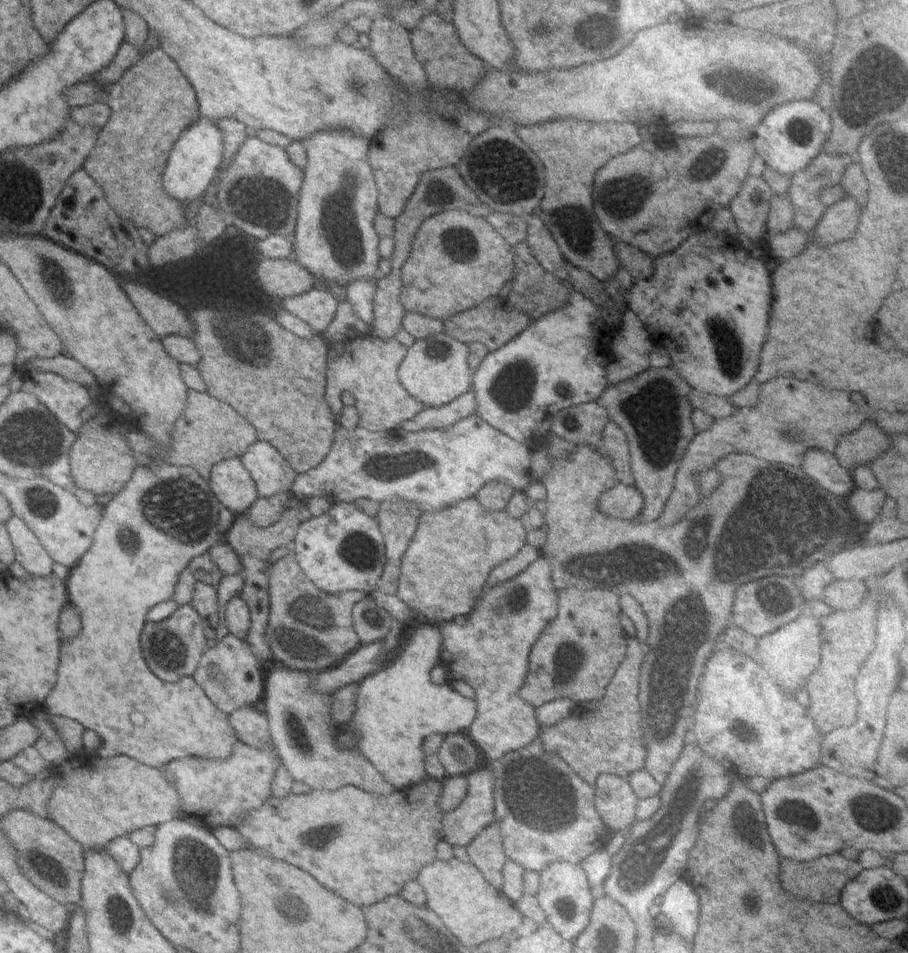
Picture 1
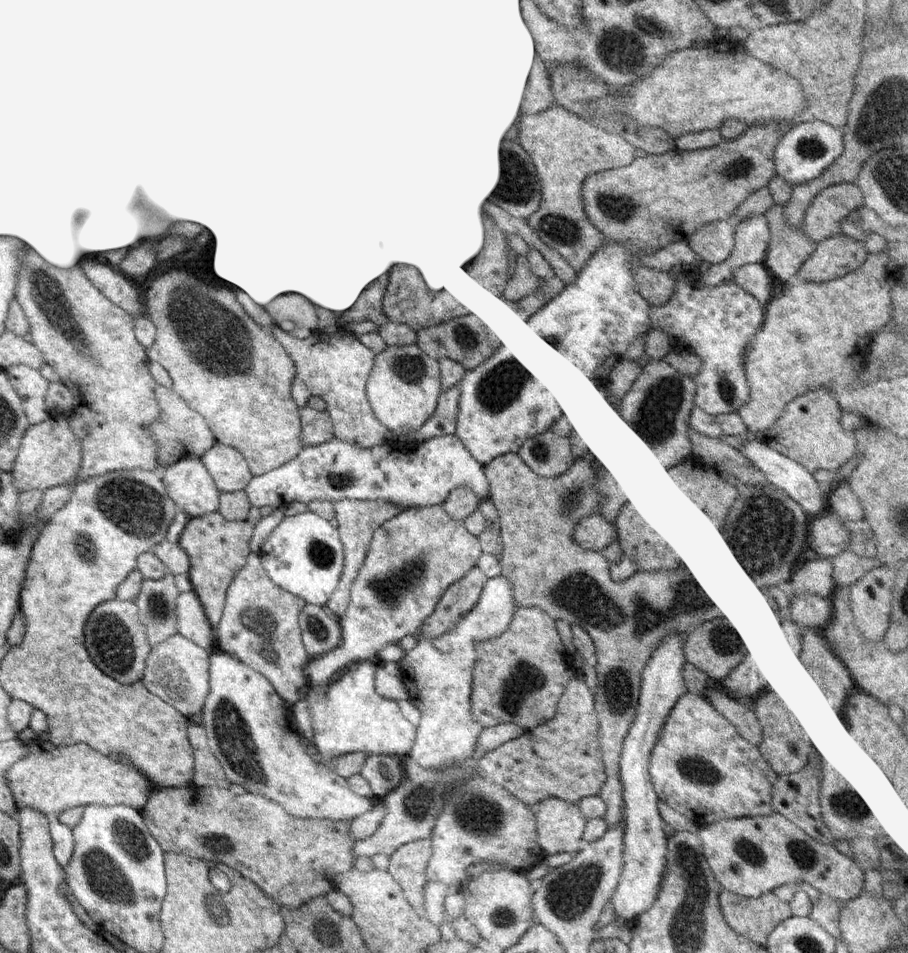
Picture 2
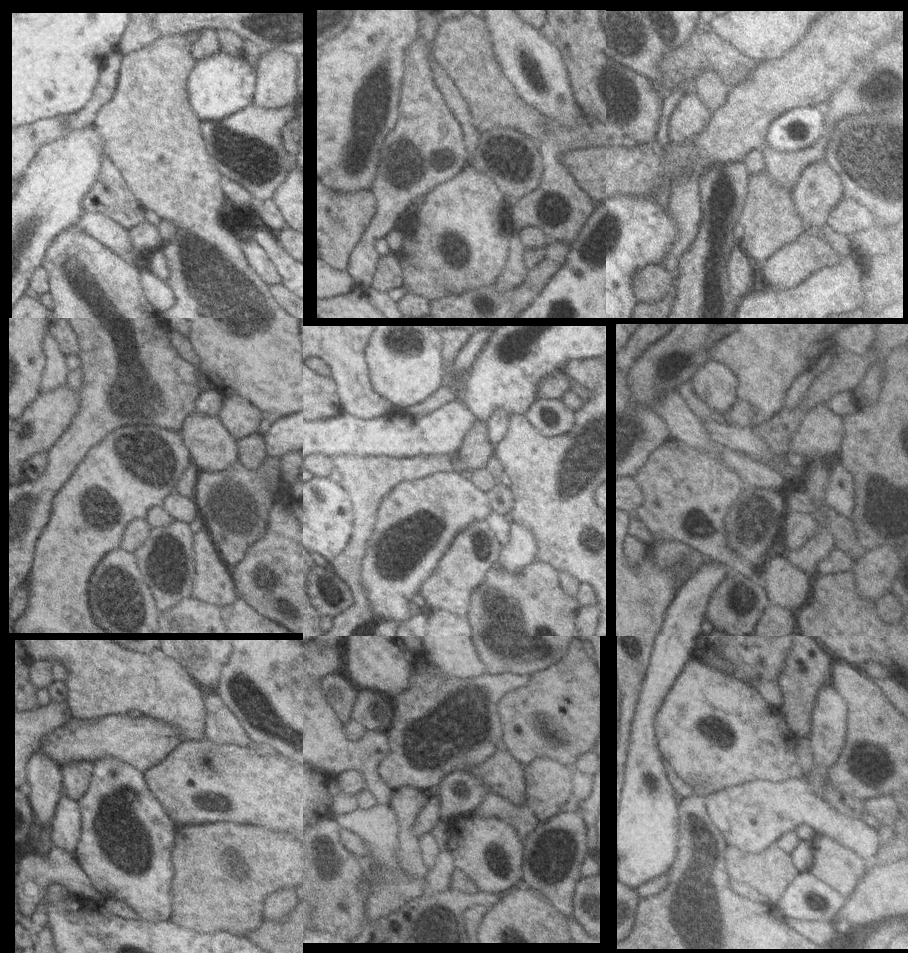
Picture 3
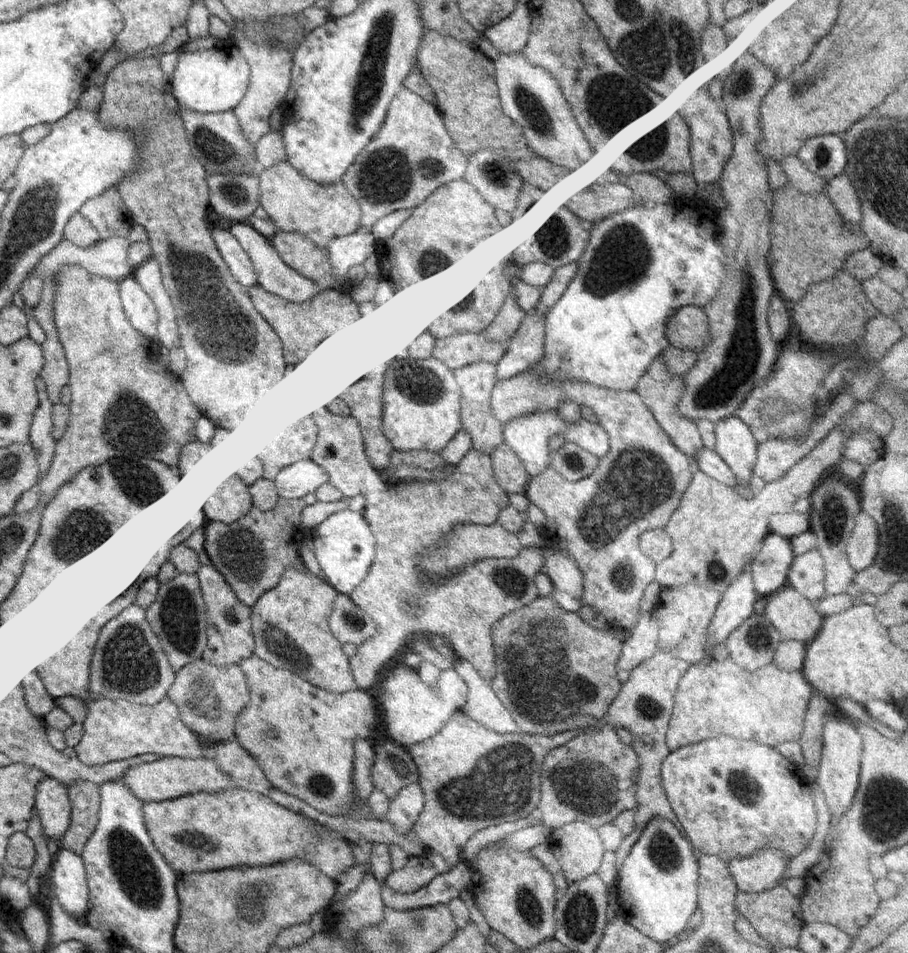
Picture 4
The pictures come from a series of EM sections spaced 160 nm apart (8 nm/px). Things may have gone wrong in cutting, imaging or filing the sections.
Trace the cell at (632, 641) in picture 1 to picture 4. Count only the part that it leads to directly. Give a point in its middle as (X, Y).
(592, 779)

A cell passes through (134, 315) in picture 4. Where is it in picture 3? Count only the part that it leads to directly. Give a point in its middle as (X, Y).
(248, 337)

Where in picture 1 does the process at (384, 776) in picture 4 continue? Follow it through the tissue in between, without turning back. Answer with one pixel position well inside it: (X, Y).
(458, 754)

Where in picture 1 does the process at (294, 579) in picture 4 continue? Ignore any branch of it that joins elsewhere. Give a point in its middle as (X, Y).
(309, 631)

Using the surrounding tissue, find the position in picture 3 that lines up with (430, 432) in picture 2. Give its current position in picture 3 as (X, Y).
(433, 396)

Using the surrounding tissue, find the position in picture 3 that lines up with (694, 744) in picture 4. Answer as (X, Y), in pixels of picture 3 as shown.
(680, 691)

